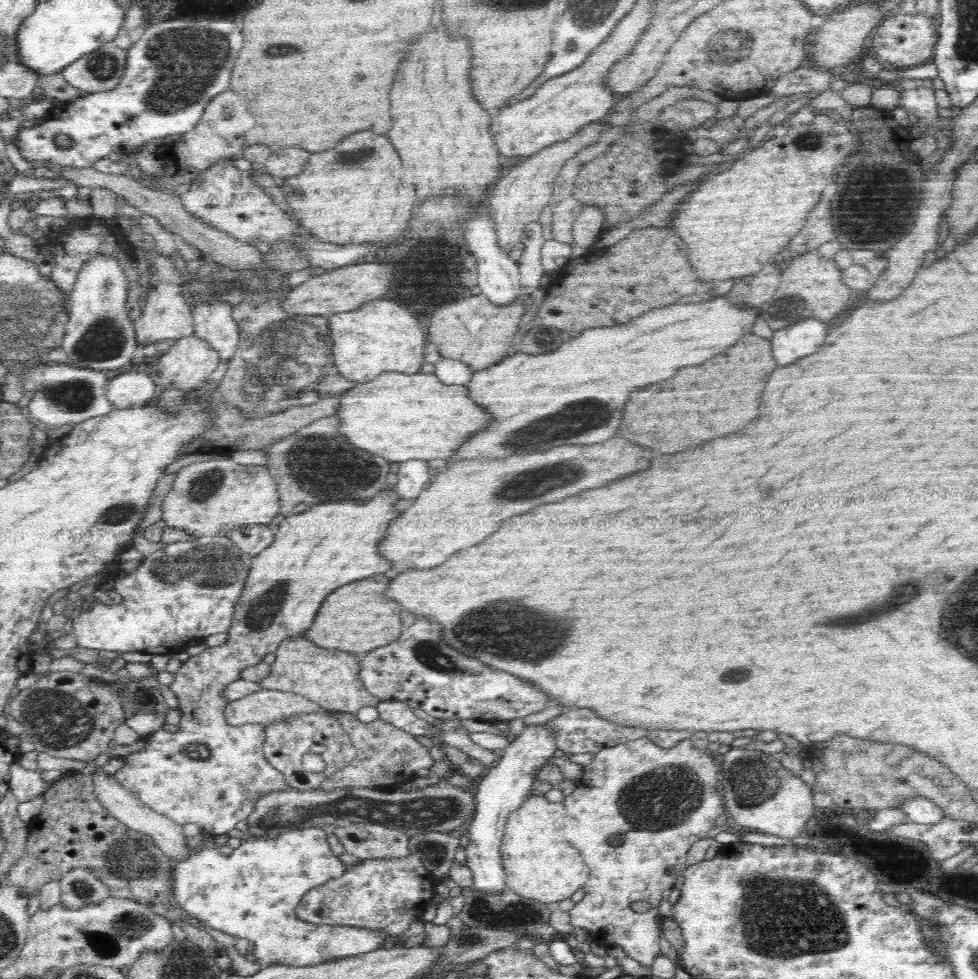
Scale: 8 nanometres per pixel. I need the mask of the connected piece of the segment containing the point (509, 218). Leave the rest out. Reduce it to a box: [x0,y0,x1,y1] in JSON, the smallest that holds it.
[488,122,602,253]

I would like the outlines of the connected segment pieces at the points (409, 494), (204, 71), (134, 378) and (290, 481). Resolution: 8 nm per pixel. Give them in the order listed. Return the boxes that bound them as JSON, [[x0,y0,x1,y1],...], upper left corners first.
[[395,460,432,499],[17,18,242,178],[106,370,156,409],[262,416,390,521]]

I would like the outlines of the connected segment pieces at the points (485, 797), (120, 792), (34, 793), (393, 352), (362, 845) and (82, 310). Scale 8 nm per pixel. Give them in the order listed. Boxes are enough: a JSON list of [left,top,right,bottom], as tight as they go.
[[465,724,557,894],[94,770,196,862],[10,763,55,804],[327,300,424,382],[333,824,411,860],[61,250,140,370]]

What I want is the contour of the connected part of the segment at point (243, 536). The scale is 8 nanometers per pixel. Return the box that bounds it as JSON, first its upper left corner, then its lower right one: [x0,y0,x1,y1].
[229,525,275,557]

